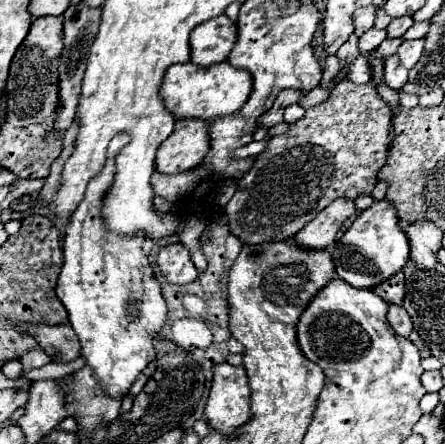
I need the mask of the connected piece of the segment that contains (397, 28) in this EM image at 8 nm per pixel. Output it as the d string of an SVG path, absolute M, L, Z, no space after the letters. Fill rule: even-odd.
M400 16L400 18L394 18L394 20L388 24L388 38L402 36L412 24L414 24L414 18L412 18L412 16Z

